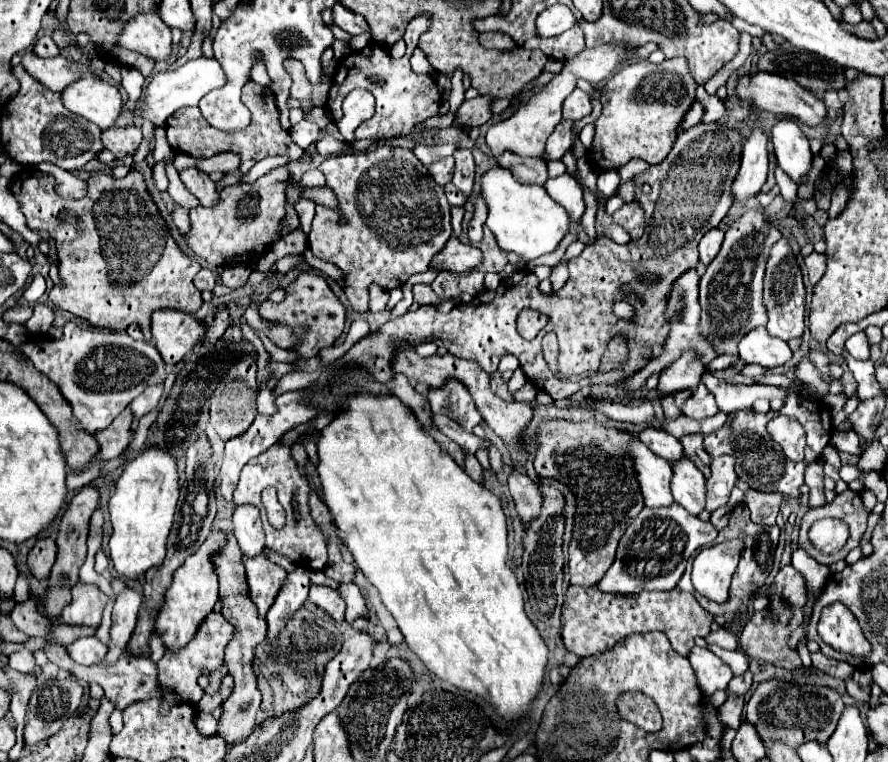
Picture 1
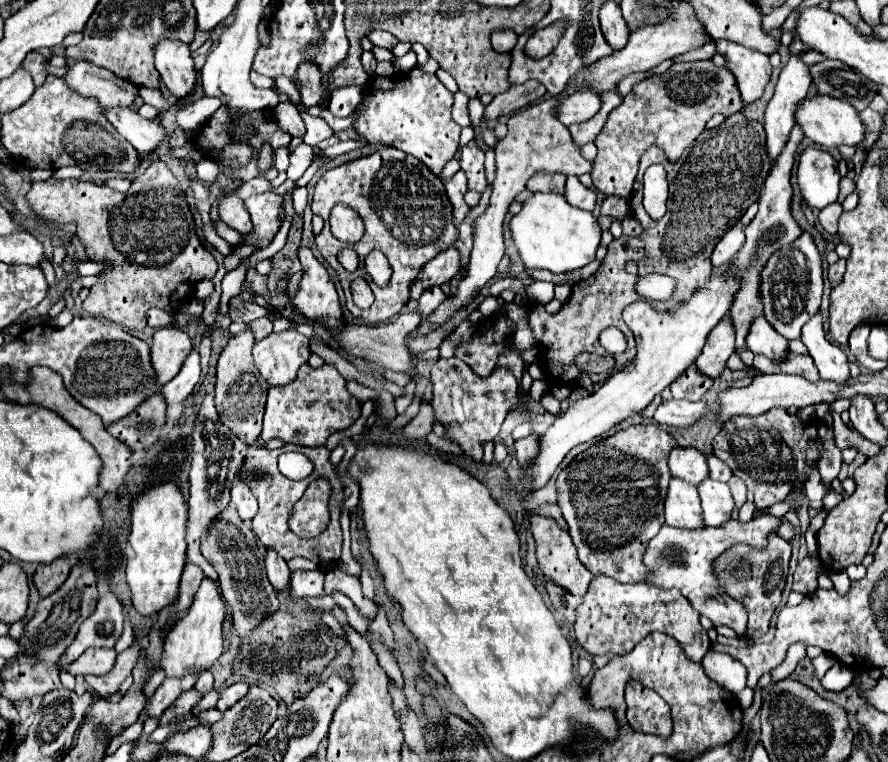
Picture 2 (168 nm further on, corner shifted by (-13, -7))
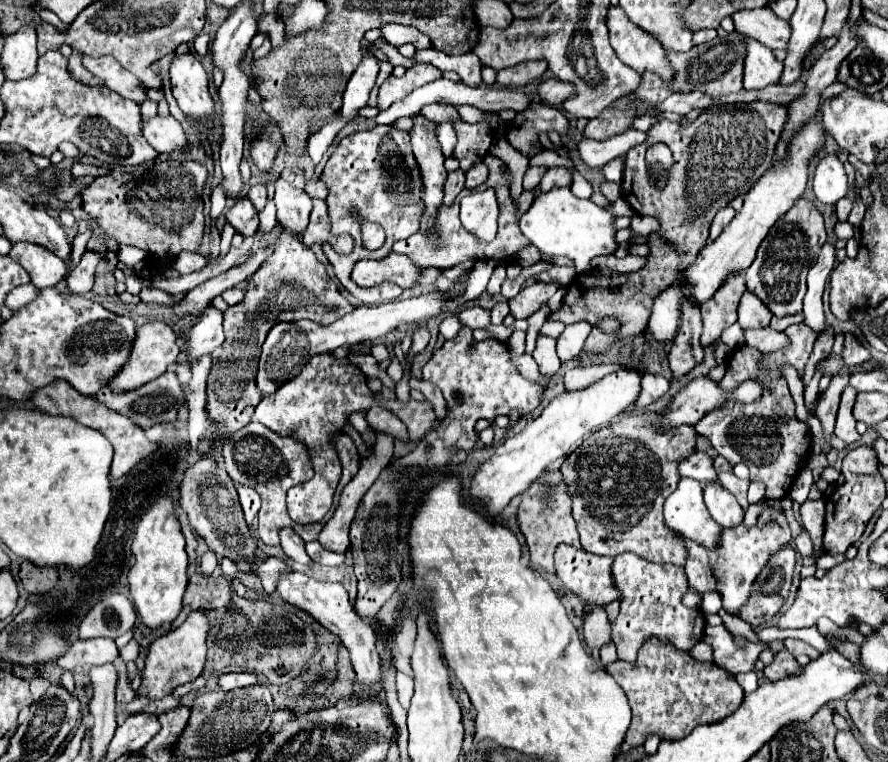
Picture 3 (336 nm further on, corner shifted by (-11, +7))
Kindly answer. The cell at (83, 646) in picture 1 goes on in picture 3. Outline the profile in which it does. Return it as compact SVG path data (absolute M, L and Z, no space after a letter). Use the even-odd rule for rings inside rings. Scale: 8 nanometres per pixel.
M91 638L91 640L77 640L71 644L65 656L57 660L63 670L73 668L89 668L97 664L113 662L119 656L119 650L111 638Z

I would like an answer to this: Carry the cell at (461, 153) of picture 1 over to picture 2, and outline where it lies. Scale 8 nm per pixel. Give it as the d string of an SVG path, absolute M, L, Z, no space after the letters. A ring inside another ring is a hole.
M471 140L467 146L461 148L461 170L467 174L471 190L485 192L487 180L483 168L483 150L477 146L475 140Z

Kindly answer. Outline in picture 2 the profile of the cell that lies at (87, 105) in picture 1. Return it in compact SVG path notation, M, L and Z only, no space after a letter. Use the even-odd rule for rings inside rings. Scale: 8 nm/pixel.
M109 108L103 110L107 120L111 120L113 128L135 146L137 152L151 152L157 150L165 140L167 134L159 122L145 120L135 112L135 108Z

